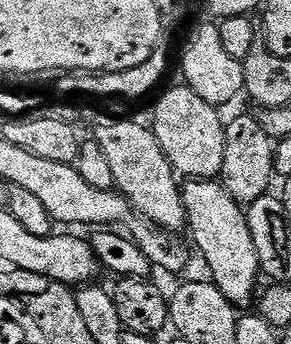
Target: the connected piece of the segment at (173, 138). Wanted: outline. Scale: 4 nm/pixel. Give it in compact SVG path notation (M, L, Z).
M183 83L160 95L155 105L153 132L180 178L215 179L222 174L225 163L225 121L219 118L219 113L216 106L205 103L201 95Z

